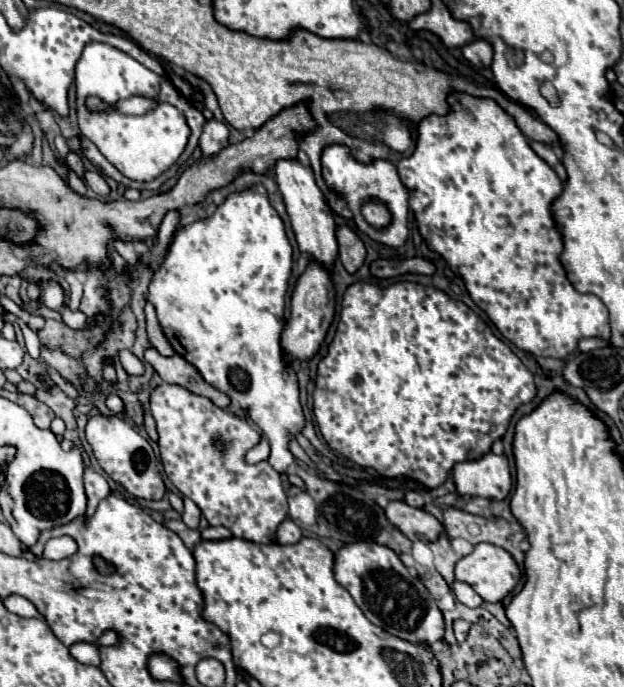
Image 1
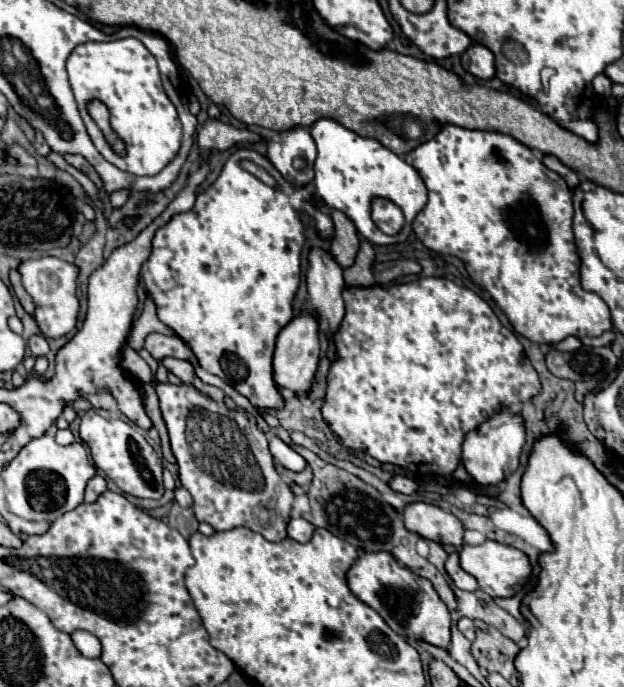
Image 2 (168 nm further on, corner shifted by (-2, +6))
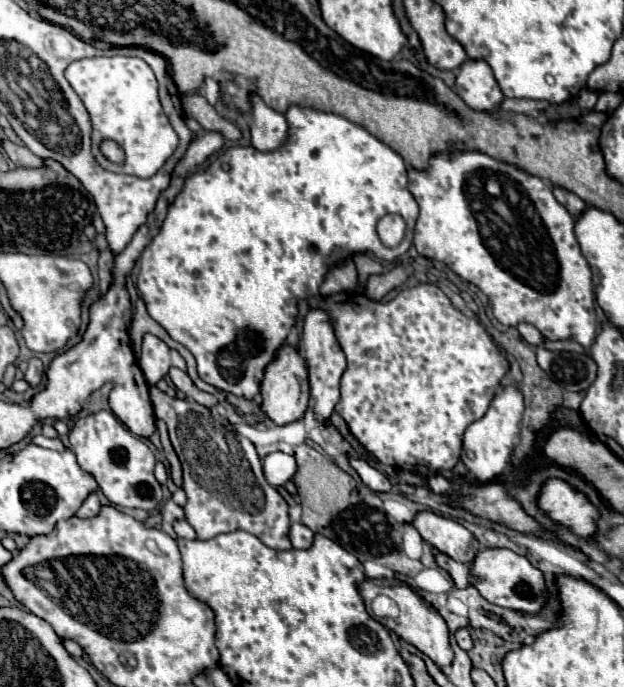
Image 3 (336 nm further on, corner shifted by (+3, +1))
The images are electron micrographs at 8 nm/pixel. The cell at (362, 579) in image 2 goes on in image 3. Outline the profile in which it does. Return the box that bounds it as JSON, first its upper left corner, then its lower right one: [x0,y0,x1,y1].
[360,579,454,669]

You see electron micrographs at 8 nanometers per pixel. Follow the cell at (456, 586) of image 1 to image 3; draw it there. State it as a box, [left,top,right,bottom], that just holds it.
[436,553,468,587]

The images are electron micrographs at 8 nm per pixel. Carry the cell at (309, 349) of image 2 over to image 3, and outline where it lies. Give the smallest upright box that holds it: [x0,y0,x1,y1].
[260,345,310,425]

